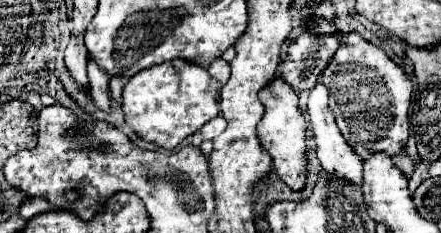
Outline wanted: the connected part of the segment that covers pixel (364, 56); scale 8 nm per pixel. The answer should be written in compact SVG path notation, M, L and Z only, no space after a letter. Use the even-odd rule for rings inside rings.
M316 19L306 27L310 27L310 31L316 31L318 37L332 35L340 39L340 47L328 61L320 79L328 87L330 109L336 115L336 125L342 131L346 143L360 157L368 157L376 151L382 151L386 155L400 153L408 139L408 107L414 89L402 67L396 65L380 47L366 41L360 33L338 31L334 21Z

